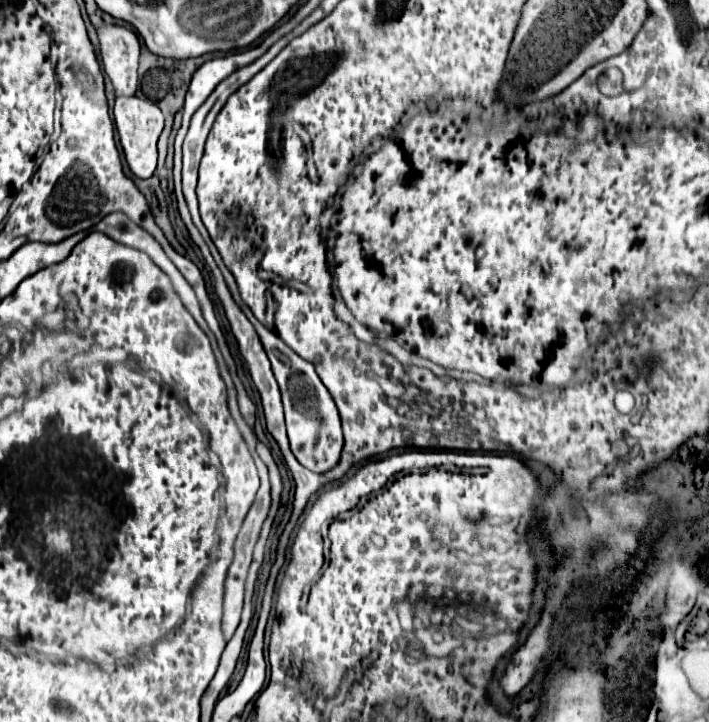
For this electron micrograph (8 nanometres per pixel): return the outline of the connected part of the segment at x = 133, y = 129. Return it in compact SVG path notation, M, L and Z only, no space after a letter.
M122 97L122 99L116 99L116 105L114 105L114 121L116 121L116 129L120 133L120 143L122 143L130 171L140 179L152 177L152 173L156 169L156 159L158 159L156 143L164 129L164 115L162 115L160 107L156 103L152 103L150 99Z

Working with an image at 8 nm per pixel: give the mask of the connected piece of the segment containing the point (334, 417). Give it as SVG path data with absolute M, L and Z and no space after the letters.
M242 301L242 311L246 317L252 321L256 327L262 345L268 353L268 359L272 363L272 371L276 375L276 381L282 391L282 403L284 403L284 413L286 413L286 427L288 427L288 437L290 437L290 447L296 459L310 471L314 473L328 473L328 469L336 467L340 461L340 453L344 447L344 437L342 437L342 425L340 425L340 415L334 405L332 395L328 389L322 385L320 377L316 375L314 367L298 357L288 345L284 345L282 339L278 339L276 333L266 329L250 311L248 305Z

